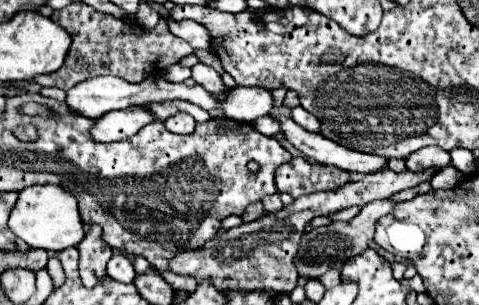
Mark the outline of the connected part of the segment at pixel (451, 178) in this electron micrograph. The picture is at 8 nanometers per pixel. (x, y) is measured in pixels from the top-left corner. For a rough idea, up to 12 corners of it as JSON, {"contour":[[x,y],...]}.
{"contour":[[445,166],[431,178],[433,190],[457,186],[461,172],[455,166]]}

